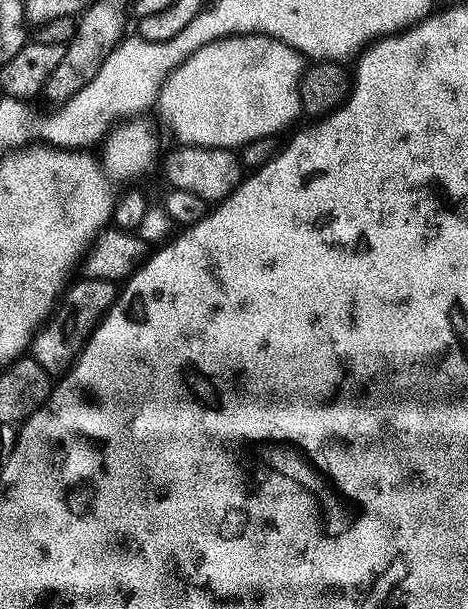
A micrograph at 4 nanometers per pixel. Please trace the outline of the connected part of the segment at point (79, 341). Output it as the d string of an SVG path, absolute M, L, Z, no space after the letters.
M84 276L79 280L80 282L72 281L64 289L57 303L57 309L39 327L39 331L31 340L30 357L35 358L37 364L50 376L62 376L75 365L75 359L83 351L83 345L117 297L117 286L114 282Z

